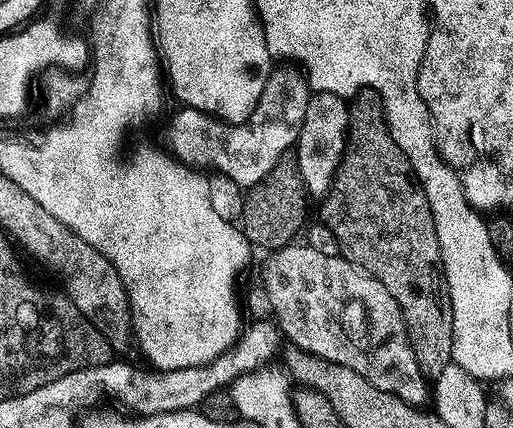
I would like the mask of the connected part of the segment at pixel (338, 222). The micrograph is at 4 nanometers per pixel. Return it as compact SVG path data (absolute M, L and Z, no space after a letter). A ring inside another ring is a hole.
M356 89L348 104L348 127L343 156L336 167L335 176L325 190L323 221L339 244L338 252L346 261L352 261L366 273L372 273L385 283L385 291L397 299L407 325L407 338L411 341L417 367L428 379L441 375L451 364L453 351L453 307L443 274L441 247L437 243L437 227L433 227L433 215L425 199L425 191L401 147L387 126L383 111L383 97L375 89Z

